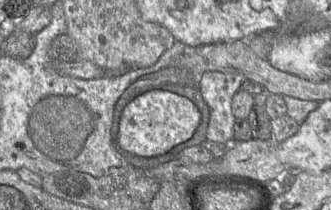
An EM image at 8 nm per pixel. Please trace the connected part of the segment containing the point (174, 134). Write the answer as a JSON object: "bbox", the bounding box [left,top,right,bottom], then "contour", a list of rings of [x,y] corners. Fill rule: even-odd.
{"bbox":[116,90,199,157],"contour":[[[150,90],[124,108],[119,119],[116,147],[140,157],[161,156],[189,140],[199,123],[199,110],[191,100],[172,92]]]}

